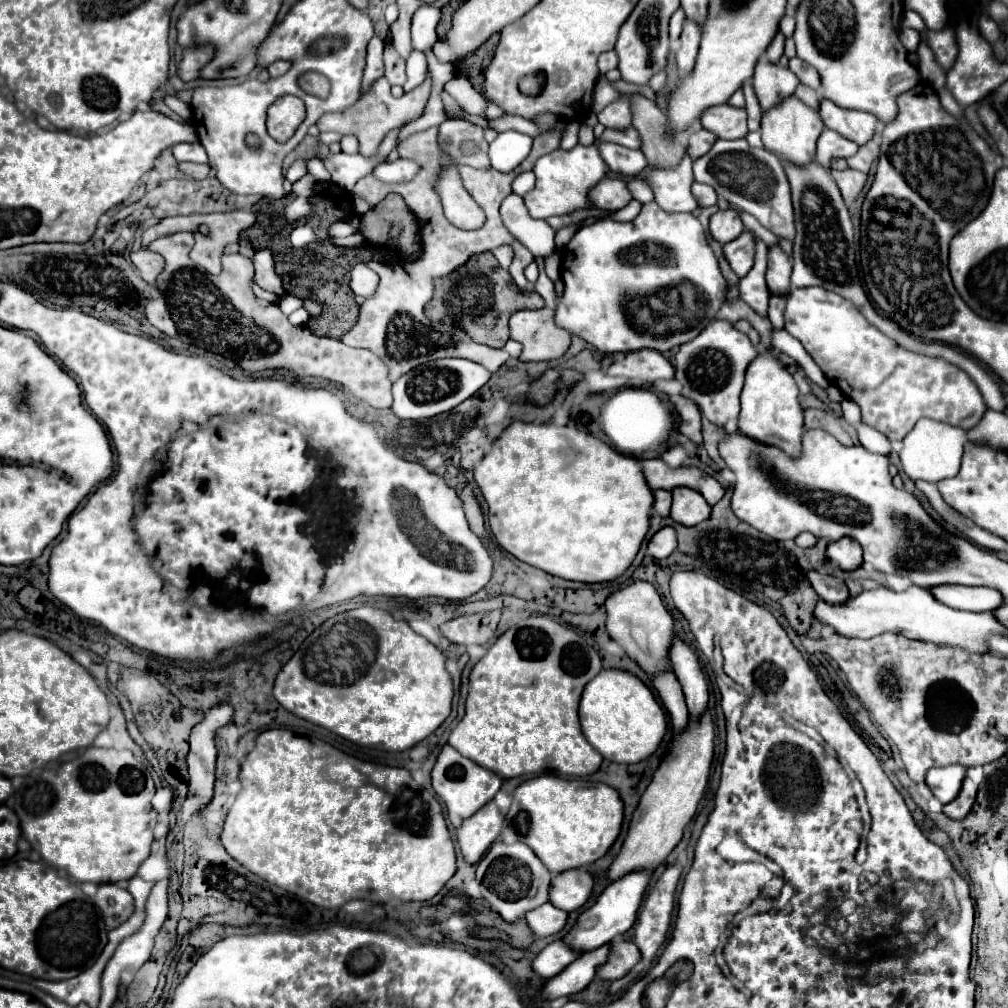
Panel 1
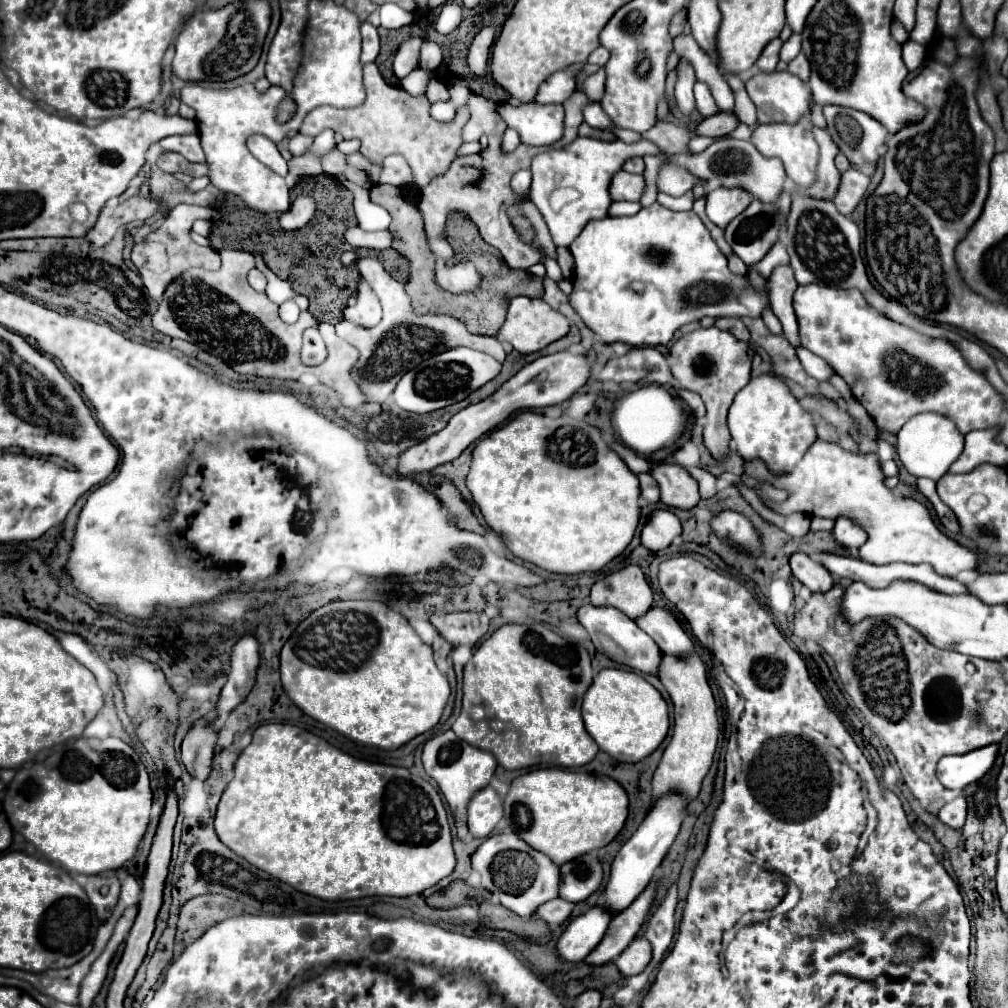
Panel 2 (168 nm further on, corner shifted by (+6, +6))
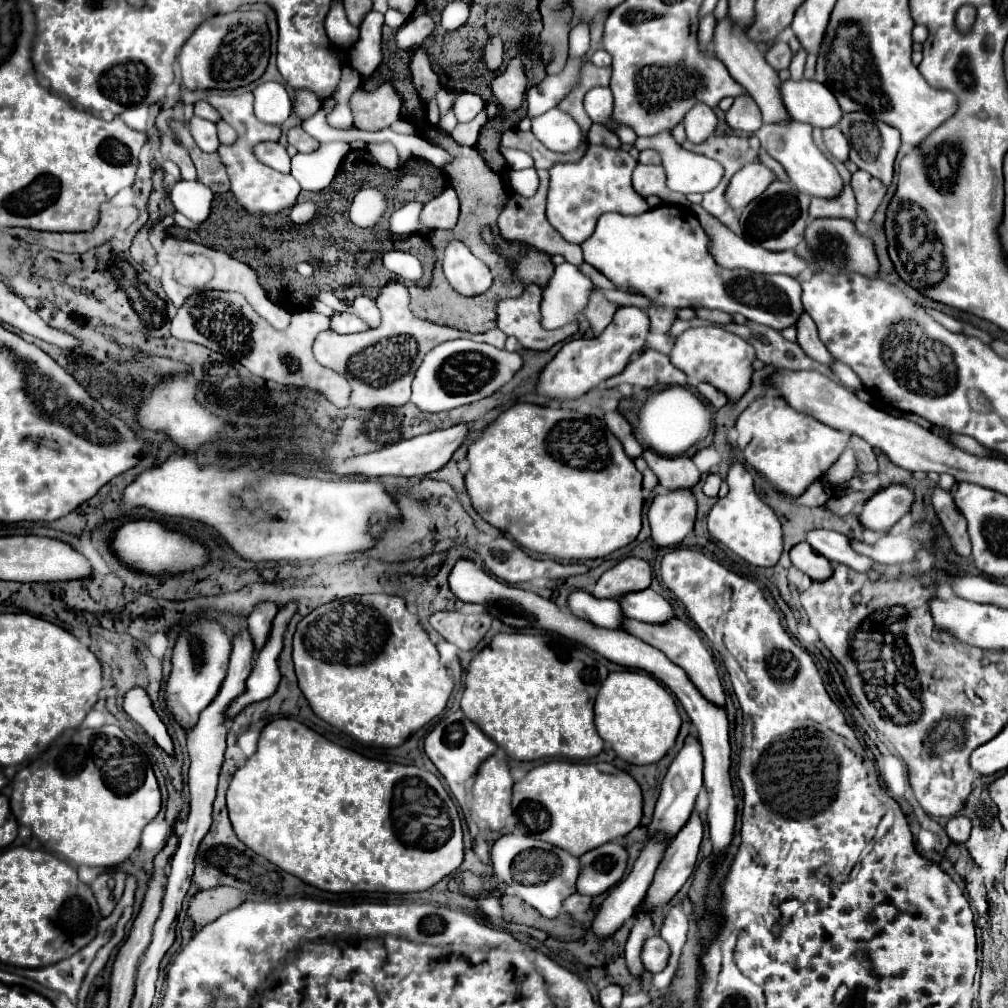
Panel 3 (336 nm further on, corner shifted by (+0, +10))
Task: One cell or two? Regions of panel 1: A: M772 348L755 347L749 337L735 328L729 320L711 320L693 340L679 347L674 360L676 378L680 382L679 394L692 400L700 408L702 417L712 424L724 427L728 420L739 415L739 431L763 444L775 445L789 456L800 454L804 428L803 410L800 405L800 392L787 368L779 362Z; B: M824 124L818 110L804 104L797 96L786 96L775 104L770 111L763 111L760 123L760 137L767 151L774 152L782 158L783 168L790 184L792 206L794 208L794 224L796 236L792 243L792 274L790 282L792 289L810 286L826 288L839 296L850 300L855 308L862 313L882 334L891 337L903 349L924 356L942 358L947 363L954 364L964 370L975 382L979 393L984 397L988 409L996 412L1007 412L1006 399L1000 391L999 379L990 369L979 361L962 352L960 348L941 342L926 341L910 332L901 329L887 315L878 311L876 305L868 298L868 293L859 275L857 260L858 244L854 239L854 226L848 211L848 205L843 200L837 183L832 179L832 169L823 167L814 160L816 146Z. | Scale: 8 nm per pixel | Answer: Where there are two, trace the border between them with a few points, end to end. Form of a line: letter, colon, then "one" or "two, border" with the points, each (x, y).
A: two, border (761, 348), (744, 371), (743, 385), (739, 395), (739, 414)
B: two, border (813, 158), (802, 166), (782, 159)

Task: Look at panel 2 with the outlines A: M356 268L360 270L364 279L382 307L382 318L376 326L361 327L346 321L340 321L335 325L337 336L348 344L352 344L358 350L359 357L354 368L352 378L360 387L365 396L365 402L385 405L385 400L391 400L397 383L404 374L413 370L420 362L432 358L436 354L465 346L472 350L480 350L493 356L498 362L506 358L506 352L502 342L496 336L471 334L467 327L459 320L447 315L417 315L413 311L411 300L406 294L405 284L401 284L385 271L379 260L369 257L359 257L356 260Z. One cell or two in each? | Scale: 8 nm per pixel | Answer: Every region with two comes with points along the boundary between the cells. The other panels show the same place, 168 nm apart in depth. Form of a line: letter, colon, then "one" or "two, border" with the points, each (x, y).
A: one

